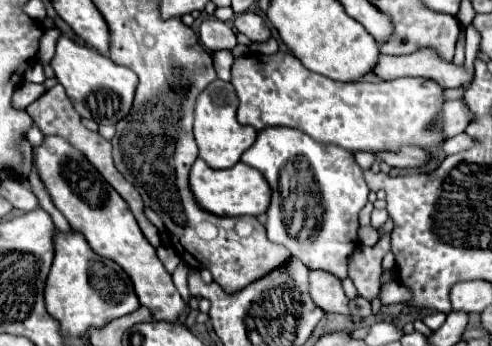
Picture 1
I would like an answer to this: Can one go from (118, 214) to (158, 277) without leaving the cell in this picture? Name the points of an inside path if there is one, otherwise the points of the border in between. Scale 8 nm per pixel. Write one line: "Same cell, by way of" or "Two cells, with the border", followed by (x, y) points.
Same cell, by way of (137, 256), (139, 268)

